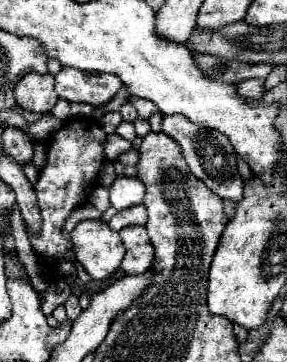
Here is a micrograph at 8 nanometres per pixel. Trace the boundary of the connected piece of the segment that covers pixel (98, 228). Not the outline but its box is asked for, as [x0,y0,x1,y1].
[72,221,124,279]

